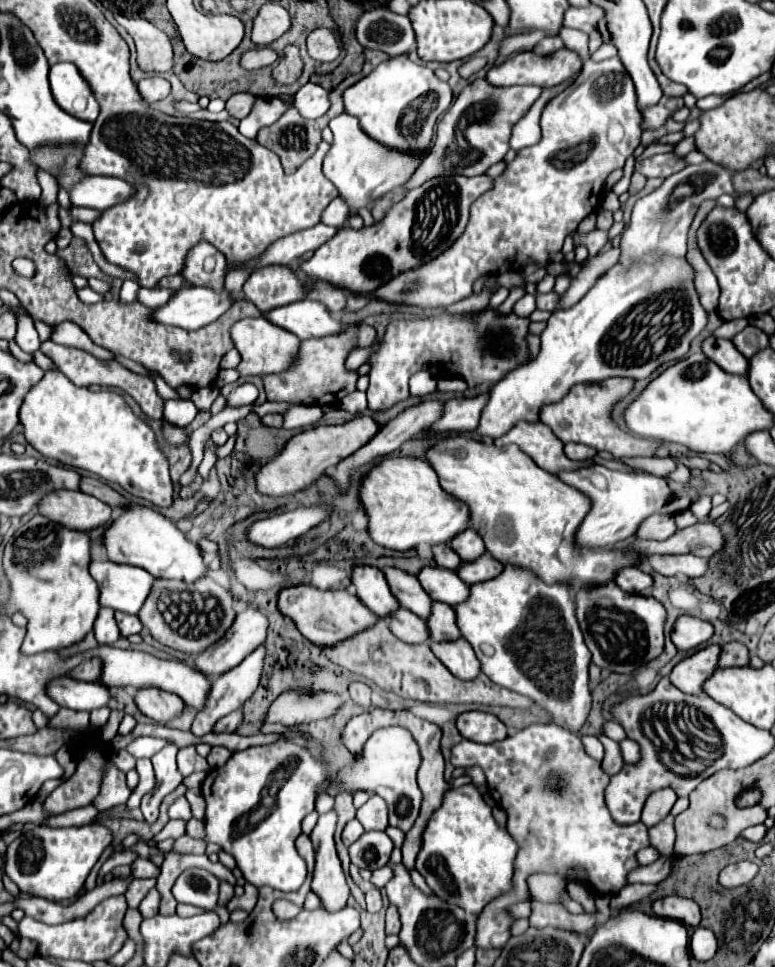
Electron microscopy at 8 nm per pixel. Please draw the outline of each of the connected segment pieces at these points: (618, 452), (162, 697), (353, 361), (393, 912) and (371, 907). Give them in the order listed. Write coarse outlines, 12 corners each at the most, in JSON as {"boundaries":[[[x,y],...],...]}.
{"boundaries":[[[630,378],[579,384],[540,420],[564,442],[614,458],[654,456],[662,442],[624,432],[612,408]],[[140,688],[134,702],[158,724],[184,708],[180,696],[160,688]],[[381,342],[364,349],[352,351],[346,359],[348,370],[357,370]],[[396,906],[386,910],[386,934],[400,932],[400,918]],[[378,888],[366,892],[368,912],[382,908],[382,896]]]}

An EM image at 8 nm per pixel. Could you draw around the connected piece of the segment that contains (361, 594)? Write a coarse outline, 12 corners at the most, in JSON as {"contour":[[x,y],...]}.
{"contour":[[354,566],[356,596],[376,616],[400,604],[384,574],[374,566]]}

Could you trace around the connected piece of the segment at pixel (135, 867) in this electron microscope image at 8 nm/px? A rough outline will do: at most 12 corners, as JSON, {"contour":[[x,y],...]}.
{"contour":[[148,858],[132,862],[134,878],[156,878],[160,870]]}

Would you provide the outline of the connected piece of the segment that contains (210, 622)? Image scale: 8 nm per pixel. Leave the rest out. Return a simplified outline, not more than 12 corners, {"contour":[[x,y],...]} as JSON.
{"contour":[[154,578],[138,618],[196,656],[236,618],[230,590]]}

